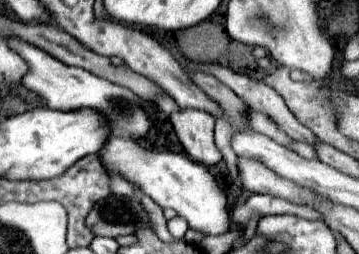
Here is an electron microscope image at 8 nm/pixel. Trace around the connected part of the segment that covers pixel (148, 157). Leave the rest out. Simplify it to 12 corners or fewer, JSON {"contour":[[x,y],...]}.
{"contour":[[109,138],[101,156],[191,230],[231,230],[207,166]]}

